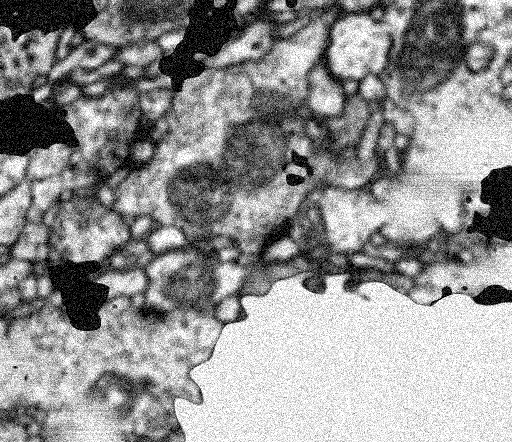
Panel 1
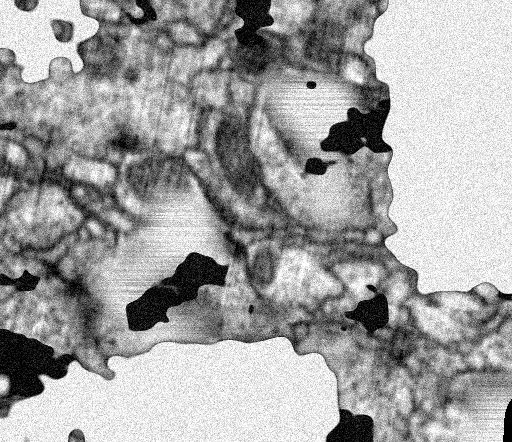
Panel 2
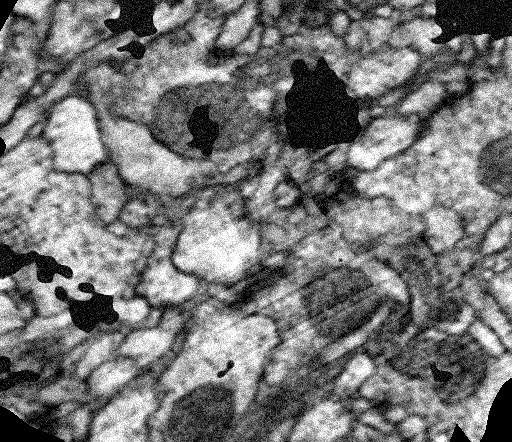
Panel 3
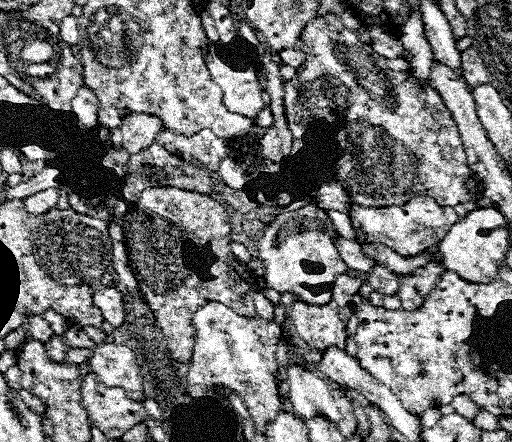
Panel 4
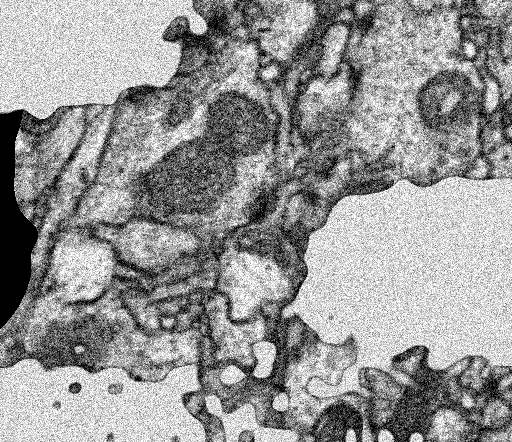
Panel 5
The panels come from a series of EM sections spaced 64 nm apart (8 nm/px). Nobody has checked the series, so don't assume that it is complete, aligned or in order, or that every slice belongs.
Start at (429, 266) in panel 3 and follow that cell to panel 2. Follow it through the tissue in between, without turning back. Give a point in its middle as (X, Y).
(232, 177)

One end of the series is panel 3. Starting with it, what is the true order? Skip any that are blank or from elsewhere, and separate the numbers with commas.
3, 4, 5, 1, 2

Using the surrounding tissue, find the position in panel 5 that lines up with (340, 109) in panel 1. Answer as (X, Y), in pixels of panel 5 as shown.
(140, 260)

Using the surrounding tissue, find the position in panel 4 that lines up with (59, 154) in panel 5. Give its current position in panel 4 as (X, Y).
(501, 136)

